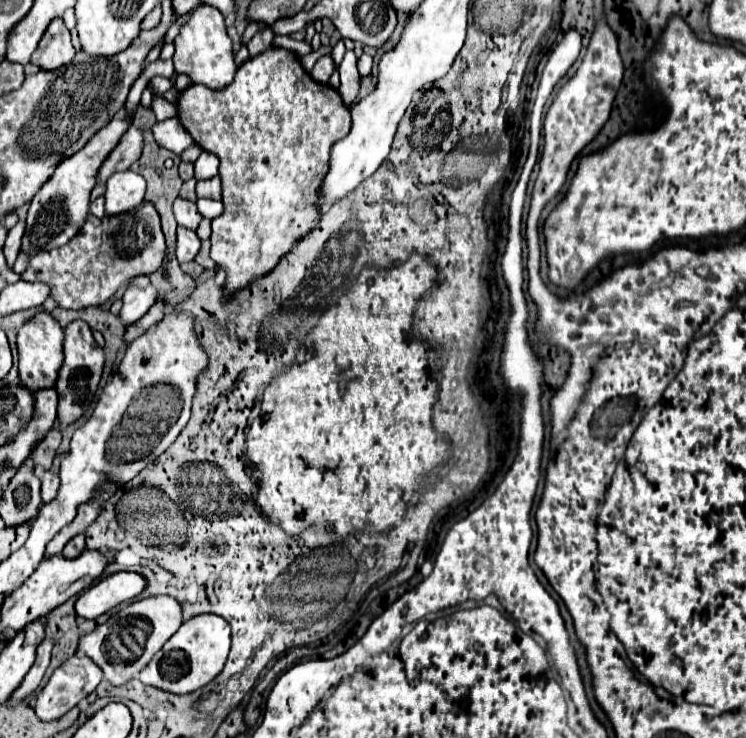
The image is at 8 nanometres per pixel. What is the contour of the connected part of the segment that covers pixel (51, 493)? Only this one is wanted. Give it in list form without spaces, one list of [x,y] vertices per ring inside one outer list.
[[[46,471],[44,477],[42,477],[42,501],[44,503],[52,501],[56,497],[56,493],[58,493],[58,487],[60,487],[58,475],[52,475],[50,471]]]

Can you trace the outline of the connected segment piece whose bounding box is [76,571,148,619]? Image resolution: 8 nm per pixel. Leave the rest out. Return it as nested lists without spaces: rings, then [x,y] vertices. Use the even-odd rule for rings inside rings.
[[[114,573],[100,583],[86,589],[76,601],[76,613],[84,619],[96,619],[110,611],[112,607],[132,601],[148,587],[148,581],[140,573]]]

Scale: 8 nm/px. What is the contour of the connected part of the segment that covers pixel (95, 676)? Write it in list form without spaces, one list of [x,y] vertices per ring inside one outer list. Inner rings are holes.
[[[70,657],[66,663],[62,663],[50,677],[50,681],[46,683],[46,687],[38,693],[36,697],[36,705],[34,711],[42,721],[54,721],[58,717],[62,717],[64,713],[68,713],[74,705],[78,705],[82,699],[86,699],[104,679],[102,669],[90,659],[90,657]]]

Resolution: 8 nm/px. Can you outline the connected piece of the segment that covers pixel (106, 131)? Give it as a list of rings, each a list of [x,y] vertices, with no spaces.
[[[120,109],[120,113],[114,115],[114,121],[110,121],[110,125],[106,125],[104,129],[100,129],[88,143],[86,147],[82,147],[78,153],[74,153],[72,157],[68,157],[66,161],[62,161],[62,165],[58,165],[58,169],[54,171],[54,175],[50,177],[50,181],[46,181],[46,185],[40,187],[40,191],[34,195],[34,199],[30,201],[30,209],[28,209],[28,219],[26,219],[26,231],[22,237],[22,247],[16,259],[16,273],[26,271],[30,259],[44,251],[50,249],[50,243],[58,243],[66,245],[84,225],[86,217],[88,217],[88,199],[90,199],[90,191],[96,185],[96,171],[102,165],[104,157],[108,157],[108,153],[118,145],[120,137],[126,133],[128,129],[128,113],[124,109]]]

